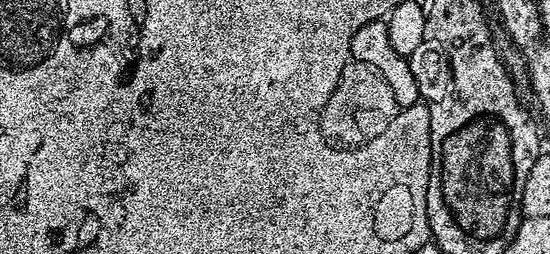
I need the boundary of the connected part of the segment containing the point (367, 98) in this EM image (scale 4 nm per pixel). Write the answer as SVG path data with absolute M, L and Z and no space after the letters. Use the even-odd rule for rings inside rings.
M346 67L340 71L339 83L325 100L317 120L317 132L341 149L359 147L373 139L380 139L398 110L390 87L375 69L363 68L362 77L358 80L350 71Z

